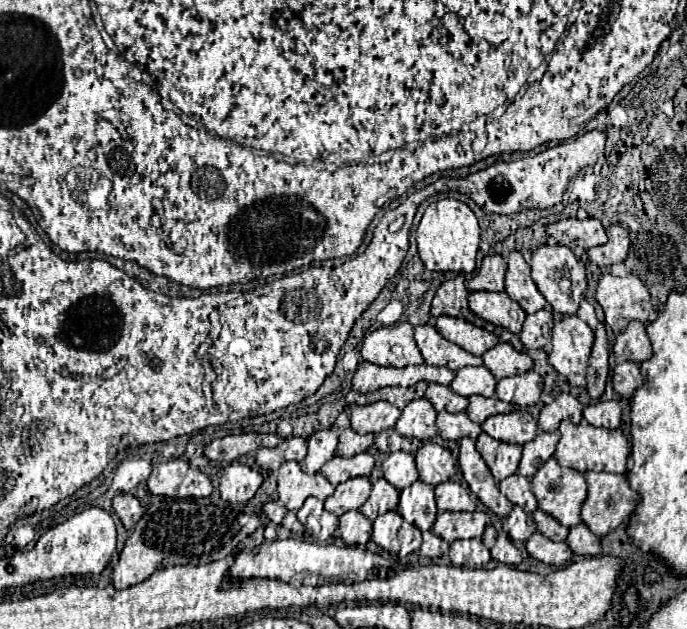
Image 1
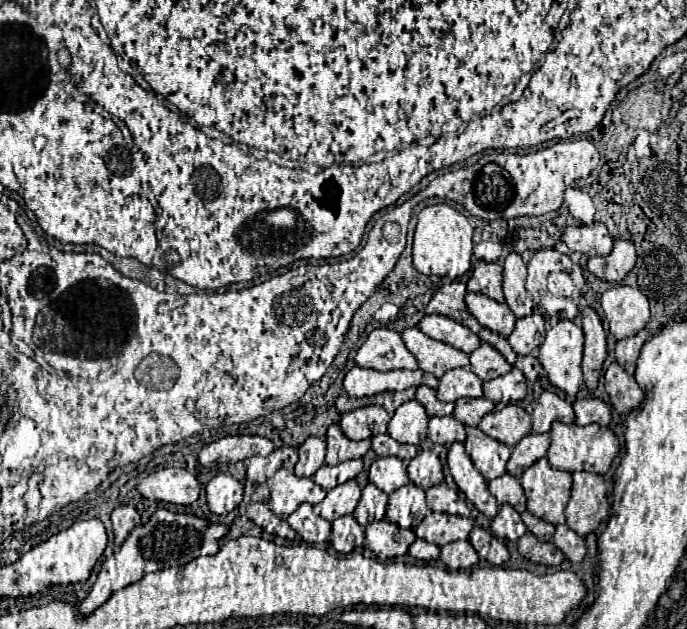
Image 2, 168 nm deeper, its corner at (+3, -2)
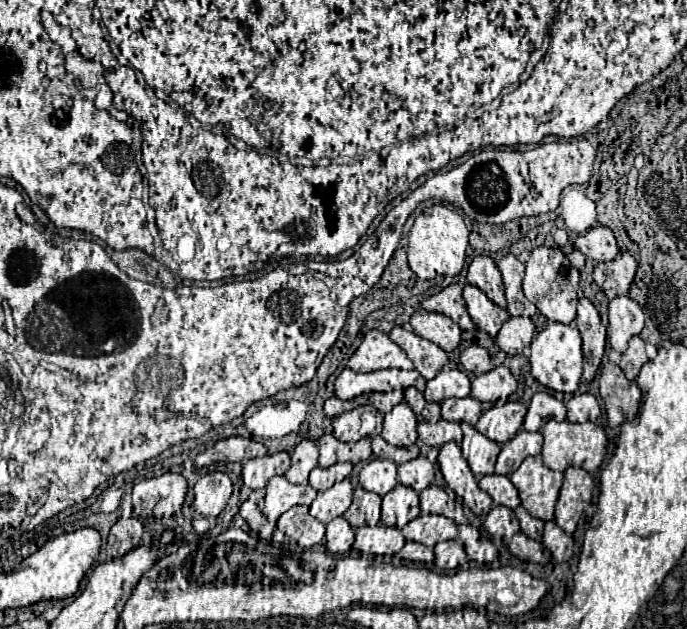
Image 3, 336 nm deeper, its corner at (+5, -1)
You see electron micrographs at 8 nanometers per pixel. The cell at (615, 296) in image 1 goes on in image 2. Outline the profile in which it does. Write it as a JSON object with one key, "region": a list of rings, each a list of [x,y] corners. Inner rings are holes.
{"region":[[[614,284],[602,294],[600,302],[606,312],[610,332],[616,340],[636,336],[636,332],[648,324],[648,298],[638,288]]]}

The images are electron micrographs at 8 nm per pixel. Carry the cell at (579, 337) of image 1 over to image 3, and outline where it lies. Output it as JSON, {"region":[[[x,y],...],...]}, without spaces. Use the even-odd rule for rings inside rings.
{"region":[[[548,321],[546,327],[532,339],[530,349],[532,349],[530,367],[538,383],[560,393],[578,391],[580,377],[582,377],[582,341],[580,341],[580,331],[576,327]]]}

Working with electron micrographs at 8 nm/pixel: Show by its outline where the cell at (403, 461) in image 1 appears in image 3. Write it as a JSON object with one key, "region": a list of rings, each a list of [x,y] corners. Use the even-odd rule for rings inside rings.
{"region":[[[372,459],[360,471],[360,487],[364,487],[366,491],[372,491],[372,493],[378,493],[378,495],[386,495],[388,491],[392,491],[398,485],[396,467],[398,465],[394,461]]]}

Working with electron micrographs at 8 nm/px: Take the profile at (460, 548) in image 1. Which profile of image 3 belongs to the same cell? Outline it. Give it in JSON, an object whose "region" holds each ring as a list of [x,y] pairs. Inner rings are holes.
{"region":[[[442,541],[434,547],[434,563],[440,567],[440,569],[454,569],[462,563],[468,561],[466,557],[466,551],[464,551],[464,545],[460,541]]]}

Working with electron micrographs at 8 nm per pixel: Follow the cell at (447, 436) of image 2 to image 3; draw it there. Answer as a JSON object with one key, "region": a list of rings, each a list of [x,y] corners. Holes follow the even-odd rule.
{"region":[[[422,421],[418,425],[418,439],[426,445],[434,445],[434,447],[440,447],[448,441],[456,441],[460,443],[462,441],[462,431],[460,431],[460,423],[450,423],[450,421],[436,421],[436,423],[428,423],[428,421]]]}

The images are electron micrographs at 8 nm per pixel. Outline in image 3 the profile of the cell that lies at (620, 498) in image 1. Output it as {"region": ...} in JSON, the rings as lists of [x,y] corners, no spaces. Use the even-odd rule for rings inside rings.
{"region":[[[580,467],[564,471],[564,485],[556,503],[556,523],[572,535],[584,509],[592,503],[594,481],[592,475]]]}

